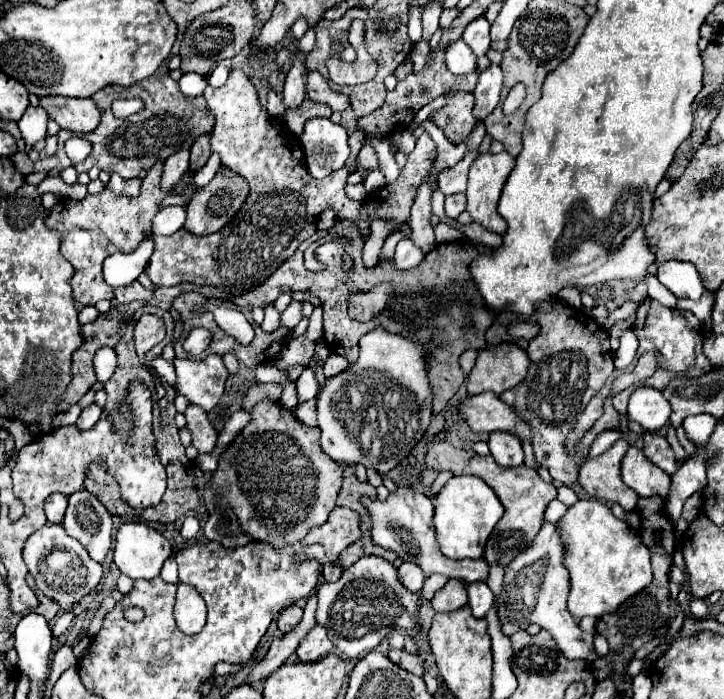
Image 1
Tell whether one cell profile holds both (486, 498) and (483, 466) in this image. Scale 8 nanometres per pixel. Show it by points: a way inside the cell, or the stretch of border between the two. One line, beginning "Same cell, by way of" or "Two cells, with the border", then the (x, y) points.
Two cells, with the border (457, 476), (476, 475), (476, 477), (480, 477), (481, 480), (484, 480), (494, 490), (494, 493), (496, 493), (505, 509), (504, 516), (497, 524)

